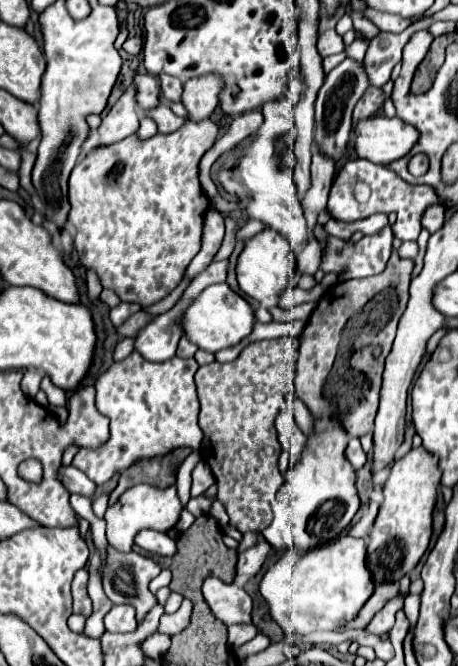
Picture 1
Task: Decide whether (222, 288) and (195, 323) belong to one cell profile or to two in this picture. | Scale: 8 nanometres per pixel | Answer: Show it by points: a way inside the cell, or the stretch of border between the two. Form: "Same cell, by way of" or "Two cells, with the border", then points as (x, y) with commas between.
Same cell, by way of (208, 308)

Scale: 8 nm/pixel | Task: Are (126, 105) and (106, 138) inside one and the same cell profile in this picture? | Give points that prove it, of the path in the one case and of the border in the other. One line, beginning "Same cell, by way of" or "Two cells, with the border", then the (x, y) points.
Same cell, by way of (117, 121)

